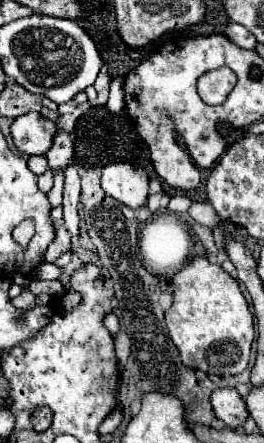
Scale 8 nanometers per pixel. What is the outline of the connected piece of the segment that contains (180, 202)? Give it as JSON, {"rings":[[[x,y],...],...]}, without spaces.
{"rings":[[[175,195],[171,197],[167,210],[175,212],[175,214],[183,214],[183,212],[189,210],[189,206],[191,206],[191,200],[187,196]]]}

